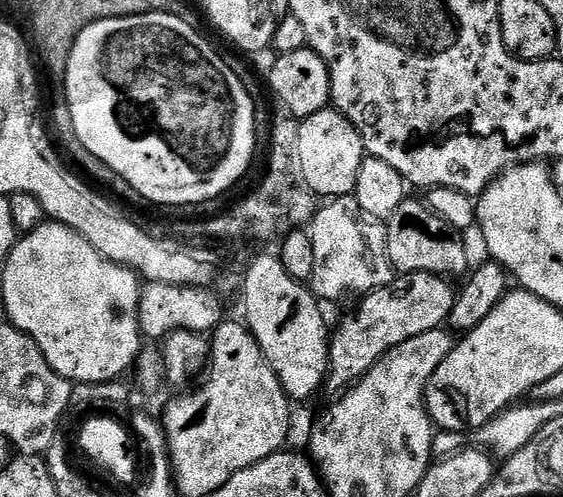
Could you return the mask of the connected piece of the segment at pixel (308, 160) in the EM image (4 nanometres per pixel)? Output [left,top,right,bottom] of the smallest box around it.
[297,109,365,197]

